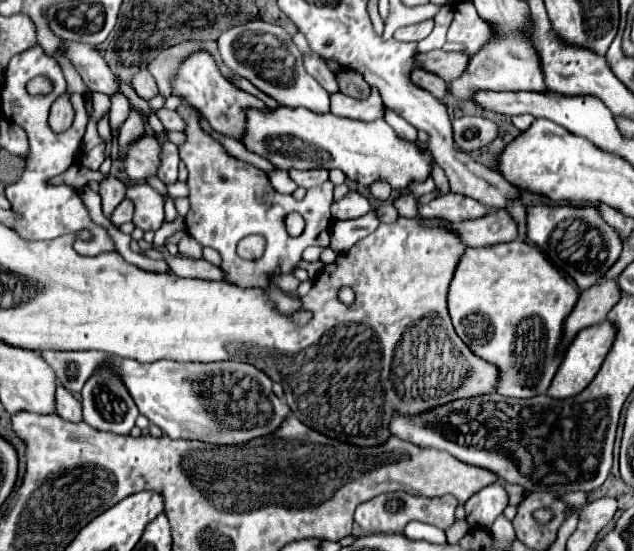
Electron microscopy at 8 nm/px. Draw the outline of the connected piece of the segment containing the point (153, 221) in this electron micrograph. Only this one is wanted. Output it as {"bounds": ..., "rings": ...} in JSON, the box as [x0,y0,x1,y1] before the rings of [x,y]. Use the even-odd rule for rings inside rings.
{"bounds":[125,183,163,231],"rings":[[[129,183],[125,197],[133,201],[135,215],[133,225],[141,227],[143,231],[153,229],[157,231],[163,223],[163,197],[147,183]]]}

